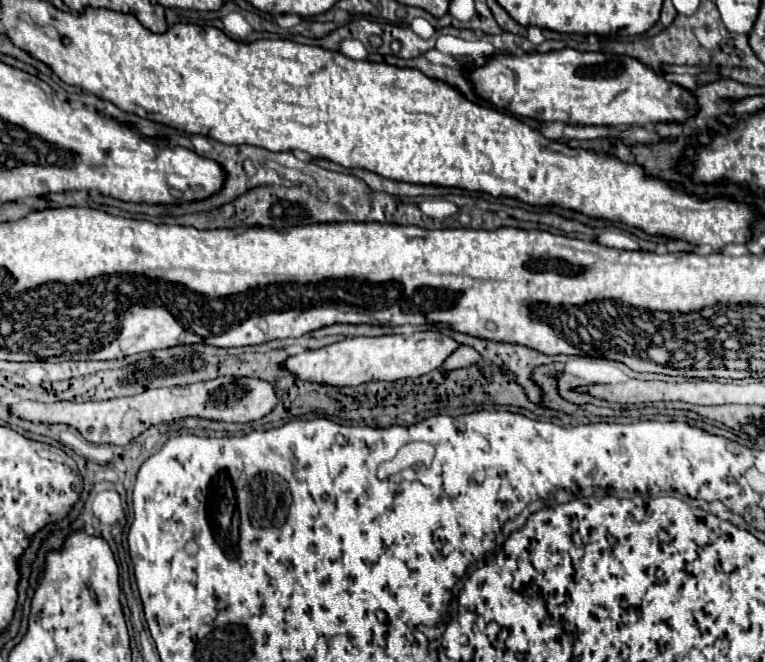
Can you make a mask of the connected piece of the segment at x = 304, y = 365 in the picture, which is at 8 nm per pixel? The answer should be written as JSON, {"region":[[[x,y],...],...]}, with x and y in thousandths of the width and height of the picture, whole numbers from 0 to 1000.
{"region":[[[542,502],[529,508],[495,508],[495,511],[451,511],[446,517],[422,523],[417,529],[399,529],[388,538],[375,541],[367,553],[380,562],[386,571],[412,580],[446,583],[469,583],[490,574],[524,574],[524,571],[548,571],[563,559],[571,559],[579,544],[600,520],[576,505],[576,502]]]}

